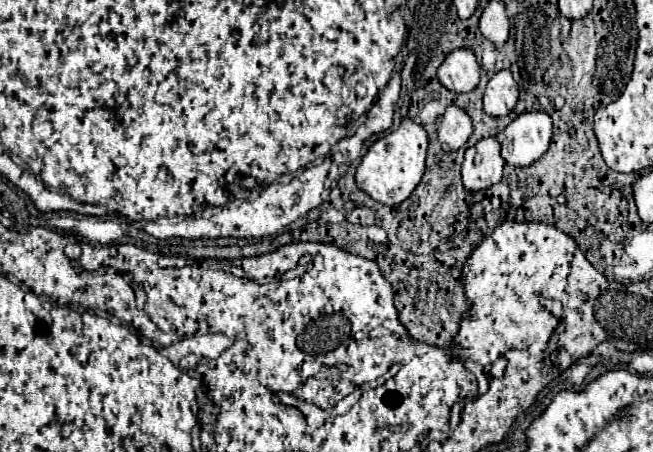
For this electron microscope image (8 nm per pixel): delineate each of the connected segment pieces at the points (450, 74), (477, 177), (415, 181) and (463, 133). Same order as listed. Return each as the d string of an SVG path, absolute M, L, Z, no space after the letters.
M455 49L441 63L437 77L453 93L473 91L479 85L479 63L469 49Z
M485 137L465 151L461 181L469 193L487 189L503 179L505 163L499 149L501 143L495 137Z
M403 119L397 131L383 135L369 147L367 155L361 159L357 167L355 183L361 191L365 191L369 197L373 197L383 205L399 205L419 185L425 171L425 153L427 153L427 131L415 121Z
M449 105L445 115L441 117L439 129L437 129L437 139L443 147L443 151L457 151L459 147L463 147L467 143L471 133L473 133L471 117L463 109Z

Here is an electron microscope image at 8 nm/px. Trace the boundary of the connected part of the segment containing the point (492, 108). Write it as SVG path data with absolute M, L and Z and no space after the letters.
M499 71L489 79L485 87L483 109L491 117L505 117L515 109L517 95L519 91L511 71Z

